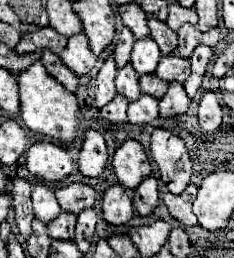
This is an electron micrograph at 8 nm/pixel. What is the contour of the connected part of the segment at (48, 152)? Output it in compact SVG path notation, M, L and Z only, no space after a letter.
M36 141L28 149L26 167L36 177L42 177L48 181L62 181L74 171L74 161L68 149L50 141Z

